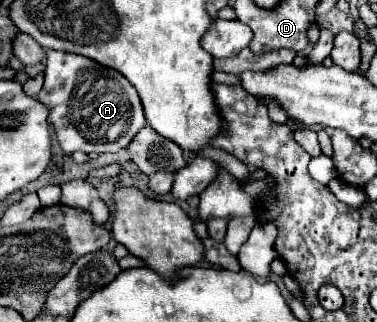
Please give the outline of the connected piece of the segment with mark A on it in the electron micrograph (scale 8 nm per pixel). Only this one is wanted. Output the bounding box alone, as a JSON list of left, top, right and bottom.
[38,51,146,155]

